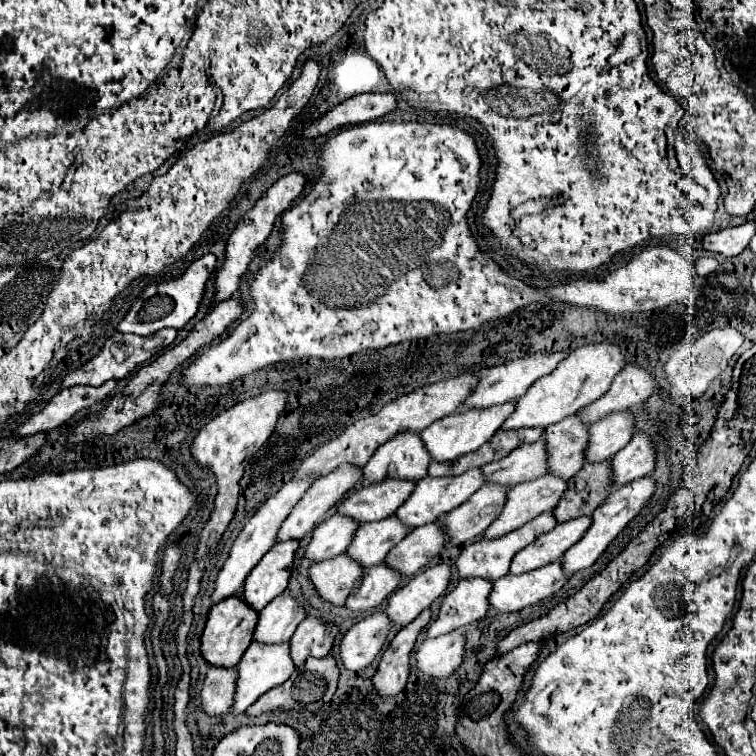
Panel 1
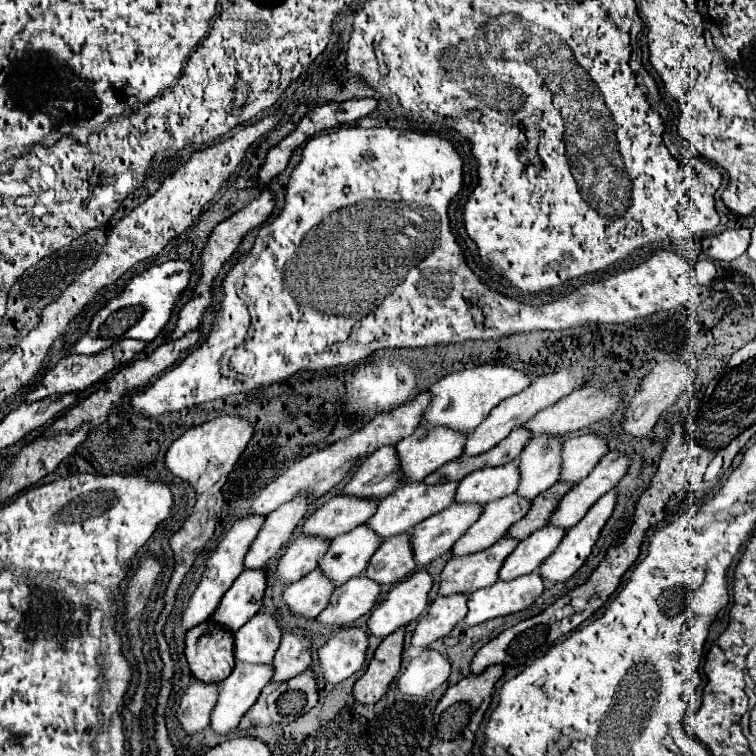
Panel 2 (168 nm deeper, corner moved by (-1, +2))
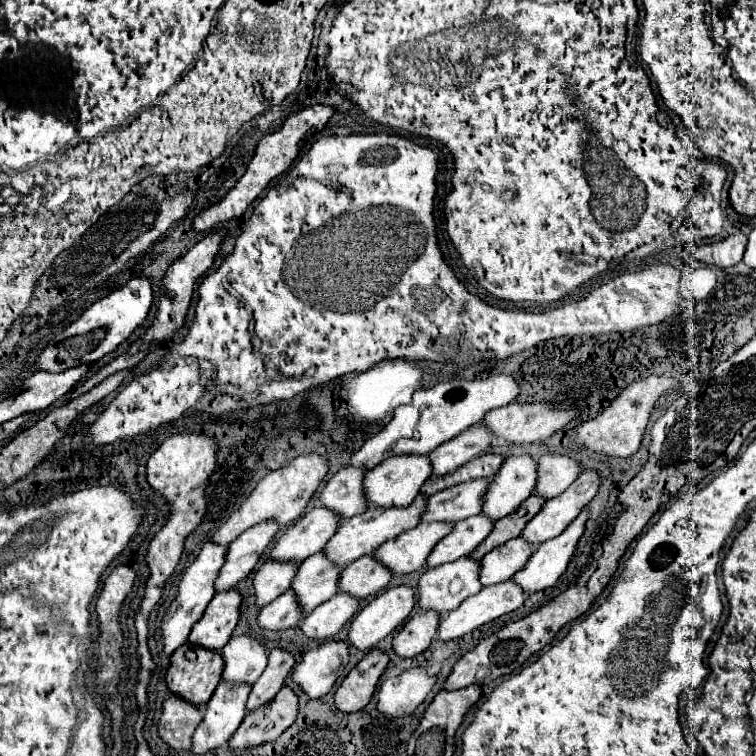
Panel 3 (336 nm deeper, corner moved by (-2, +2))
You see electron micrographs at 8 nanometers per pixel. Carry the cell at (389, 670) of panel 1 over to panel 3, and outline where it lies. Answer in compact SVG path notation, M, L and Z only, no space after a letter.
M373 648L367 652L367 656L347 674L347 678L341 682L339 690L335 692L335 706L341 712L359 712L363 710L375 692L375 686L385 672L389 664L389 656Z

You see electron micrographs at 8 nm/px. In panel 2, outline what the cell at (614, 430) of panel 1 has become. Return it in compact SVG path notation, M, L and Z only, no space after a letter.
M576 436L568 438L562 444L562 466L560 466L560 480L568 484L578 484L586 478L598 460L608 452L606 440L598 436Z

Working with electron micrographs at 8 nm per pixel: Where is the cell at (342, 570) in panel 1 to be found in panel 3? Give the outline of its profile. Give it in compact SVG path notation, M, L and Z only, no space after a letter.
M289 588L277 600L261 608L257 622L267 630L285 630L297 626L303 618L305 612L301 612L301 606L297 604L297 596L293 596L293 588Z

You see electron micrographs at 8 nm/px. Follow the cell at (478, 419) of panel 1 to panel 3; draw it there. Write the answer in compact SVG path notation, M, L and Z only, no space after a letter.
M389 456L365 476L365 494L369 506L409 506L413 498L419 494L419 488L429 478L429 456Z

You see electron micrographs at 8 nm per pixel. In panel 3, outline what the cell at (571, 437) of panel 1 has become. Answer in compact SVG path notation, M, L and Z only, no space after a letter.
M529 454L507 458L483 498L483 514L501 520L501 516L515 512L533 494L535 486L537 460Z

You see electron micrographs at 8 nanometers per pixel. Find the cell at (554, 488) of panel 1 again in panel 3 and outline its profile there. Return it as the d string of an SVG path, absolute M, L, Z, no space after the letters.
M477 514L471 516L469 520L461 520L461 524L455 524L453 532L433 548L431 556L427 558L427 566L433 568L469 556L477 548L477 544L481 544L485 536L489 536L493 524L495 522L489 520L485 514Z

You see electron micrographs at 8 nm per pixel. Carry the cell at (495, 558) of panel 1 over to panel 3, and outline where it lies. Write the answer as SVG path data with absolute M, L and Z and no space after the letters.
M465 556L465 558L459 558L455 562L427 570L419 580L419 604L421 604L421 608L423 610L437 610L441 616L445 616L447 612L457 608L465 598L477 594L483 588L481 580L479 580L479 574L481 574L479 566L481 566L481 560L473 560L473 558Z

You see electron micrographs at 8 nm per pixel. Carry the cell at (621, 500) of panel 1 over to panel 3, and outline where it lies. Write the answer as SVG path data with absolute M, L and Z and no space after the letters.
M585 508L567 528L561 536L551 538L543 542L523 570L519 570L513 580L525 590L525 592L537 592L545 590L549 586L555 586L557 580L567 570L577 544L585 532L585 524L589 518L589 508Z

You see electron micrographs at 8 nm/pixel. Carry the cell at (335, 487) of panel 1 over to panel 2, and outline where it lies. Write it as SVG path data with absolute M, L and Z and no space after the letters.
M296 500L296 504L284 504L270 512L244 556L244 570L264 568L268 560L288 542L308 508L308 500Z

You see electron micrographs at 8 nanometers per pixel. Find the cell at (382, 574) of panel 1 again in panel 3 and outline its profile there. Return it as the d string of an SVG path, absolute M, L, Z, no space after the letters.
M339 592L331 600L317 606L299 626L309 638L325 640L335 636L359 610L359 600L353 600L353 596L345 596L345 592Z

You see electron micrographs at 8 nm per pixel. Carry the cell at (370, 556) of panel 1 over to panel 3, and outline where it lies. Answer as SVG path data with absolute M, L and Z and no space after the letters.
M321 552L303 560L293 580L293 590L297 592L305 614L337 594L337 576L341 576L341 568L329 564Z

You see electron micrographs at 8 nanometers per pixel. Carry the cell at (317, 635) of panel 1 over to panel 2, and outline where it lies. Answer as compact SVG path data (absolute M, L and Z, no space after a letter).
M284 634L280 648L274 654L274 674L270 682L288 682L290 678L302 674L312 662L310 640L298 634Z

